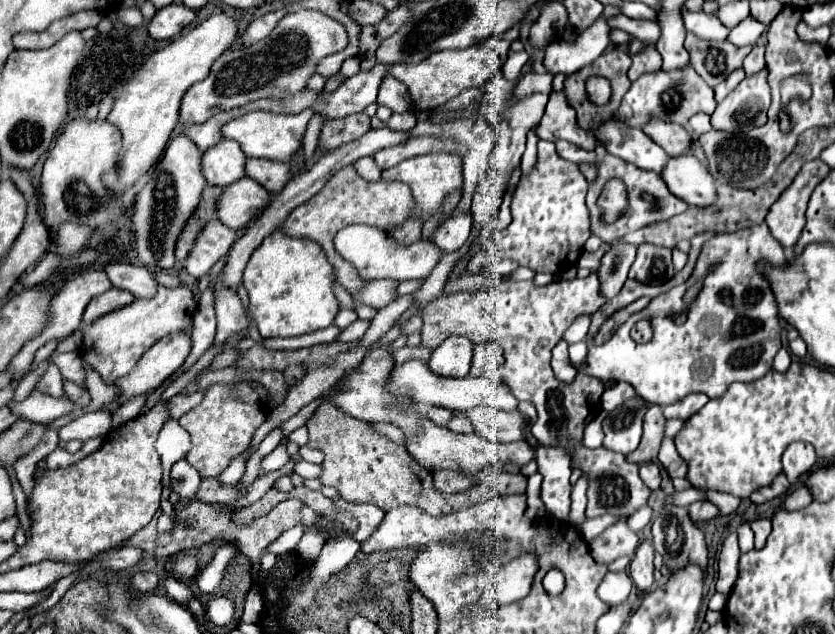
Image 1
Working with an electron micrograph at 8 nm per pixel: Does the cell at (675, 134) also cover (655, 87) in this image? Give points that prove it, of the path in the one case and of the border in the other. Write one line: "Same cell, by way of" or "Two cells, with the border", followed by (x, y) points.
Two cells, with the border (643, 130), (646, 123), (652, 117), (657, 117), (659, 120), (670, 123), (677, 123), (688, 128)

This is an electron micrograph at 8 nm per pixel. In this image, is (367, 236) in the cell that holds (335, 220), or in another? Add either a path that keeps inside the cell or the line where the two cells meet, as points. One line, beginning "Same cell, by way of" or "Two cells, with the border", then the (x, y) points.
Two cells, with the border (365, 282), (358, 275), (357, 269), (338, 255), (334, 247), (335, 236), (344, 227), (355, 224), (371, 225), (386, 232)

